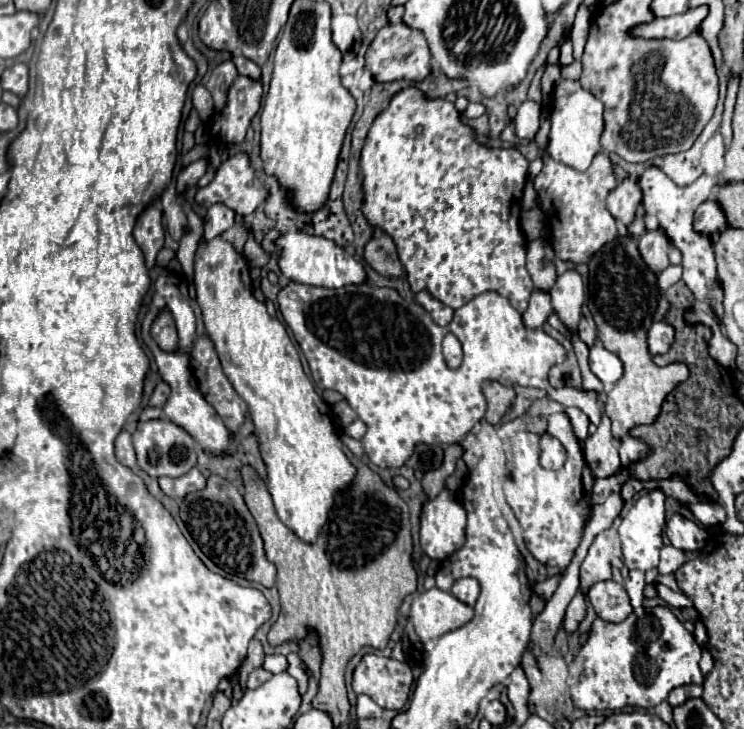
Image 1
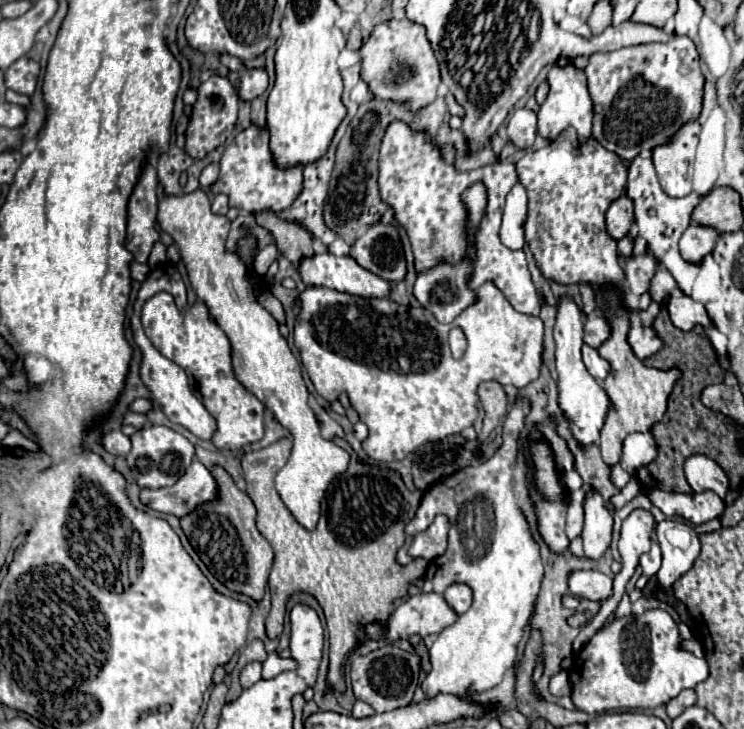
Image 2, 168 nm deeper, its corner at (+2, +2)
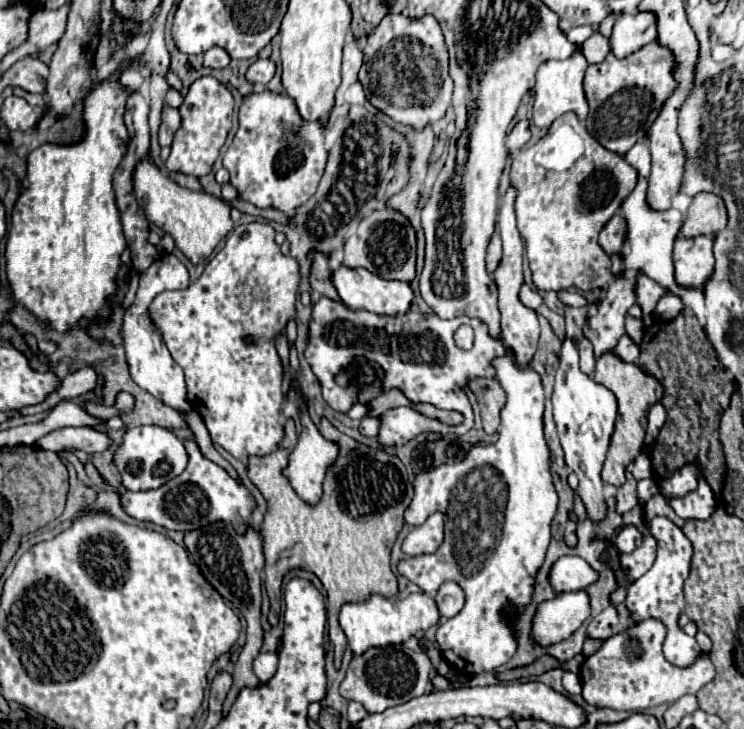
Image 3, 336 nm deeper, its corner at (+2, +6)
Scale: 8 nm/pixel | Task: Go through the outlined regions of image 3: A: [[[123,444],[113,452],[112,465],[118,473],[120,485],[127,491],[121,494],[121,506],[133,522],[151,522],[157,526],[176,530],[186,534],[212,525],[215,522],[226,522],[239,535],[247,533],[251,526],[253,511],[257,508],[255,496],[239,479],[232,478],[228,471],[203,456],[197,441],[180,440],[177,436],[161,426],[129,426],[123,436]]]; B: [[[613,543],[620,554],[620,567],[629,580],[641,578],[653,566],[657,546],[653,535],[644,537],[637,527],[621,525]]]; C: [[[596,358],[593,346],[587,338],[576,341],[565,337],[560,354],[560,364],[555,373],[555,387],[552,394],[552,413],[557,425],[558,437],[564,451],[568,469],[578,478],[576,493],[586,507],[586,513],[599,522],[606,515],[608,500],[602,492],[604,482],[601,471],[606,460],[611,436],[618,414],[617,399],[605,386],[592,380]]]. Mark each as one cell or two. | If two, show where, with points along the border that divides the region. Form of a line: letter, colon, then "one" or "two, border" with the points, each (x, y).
A: two, border (182, 441), (187, 454), (187, 462), (177, 475), (156, 488), (136, 491), (127, 490)
B: two, border (643, 536), (641, 543), (634, 549), (620, 555)
C: two, border (576, 343), (579, 368), (590, 376)

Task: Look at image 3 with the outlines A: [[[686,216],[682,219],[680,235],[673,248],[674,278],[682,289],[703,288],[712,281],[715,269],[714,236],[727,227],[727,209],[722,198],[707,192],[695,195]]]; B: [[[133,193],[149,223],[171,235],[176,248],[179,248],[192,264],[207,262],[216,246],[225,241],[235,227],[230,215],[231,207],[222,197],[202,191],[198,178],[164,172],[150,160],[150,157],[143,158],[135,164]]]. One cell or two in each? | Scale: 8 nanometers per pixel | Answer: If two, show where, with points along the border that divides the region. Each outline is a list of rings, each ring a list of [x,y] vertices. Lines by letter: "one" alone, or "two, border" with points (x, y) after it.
A: two, border (680, 235), (692, 237), (704, 234), (713, 237)
B: two, border (169, 174), (181, 186), (201, 191)

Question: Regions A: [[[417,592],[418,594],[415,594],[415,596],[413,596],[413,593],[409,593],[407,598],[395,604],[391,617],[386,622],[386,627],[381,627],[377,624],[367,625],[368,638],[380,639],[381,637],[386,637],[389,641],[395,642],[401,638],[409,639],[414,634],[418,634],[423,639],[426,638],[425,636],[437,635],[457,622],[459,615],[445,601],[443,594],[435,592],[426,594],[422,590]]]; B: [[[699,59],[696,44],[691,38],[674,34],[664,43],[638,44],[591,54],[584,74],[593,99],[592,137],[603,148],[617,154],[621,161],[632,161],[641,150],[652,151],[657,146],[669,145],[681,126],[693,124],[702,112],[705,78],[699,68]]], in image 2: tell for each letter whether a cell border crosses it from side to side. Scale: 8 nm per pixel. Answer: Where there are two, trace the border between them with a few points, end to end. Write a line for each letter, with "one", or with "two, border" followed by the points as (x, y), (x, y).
A: one
B: one

